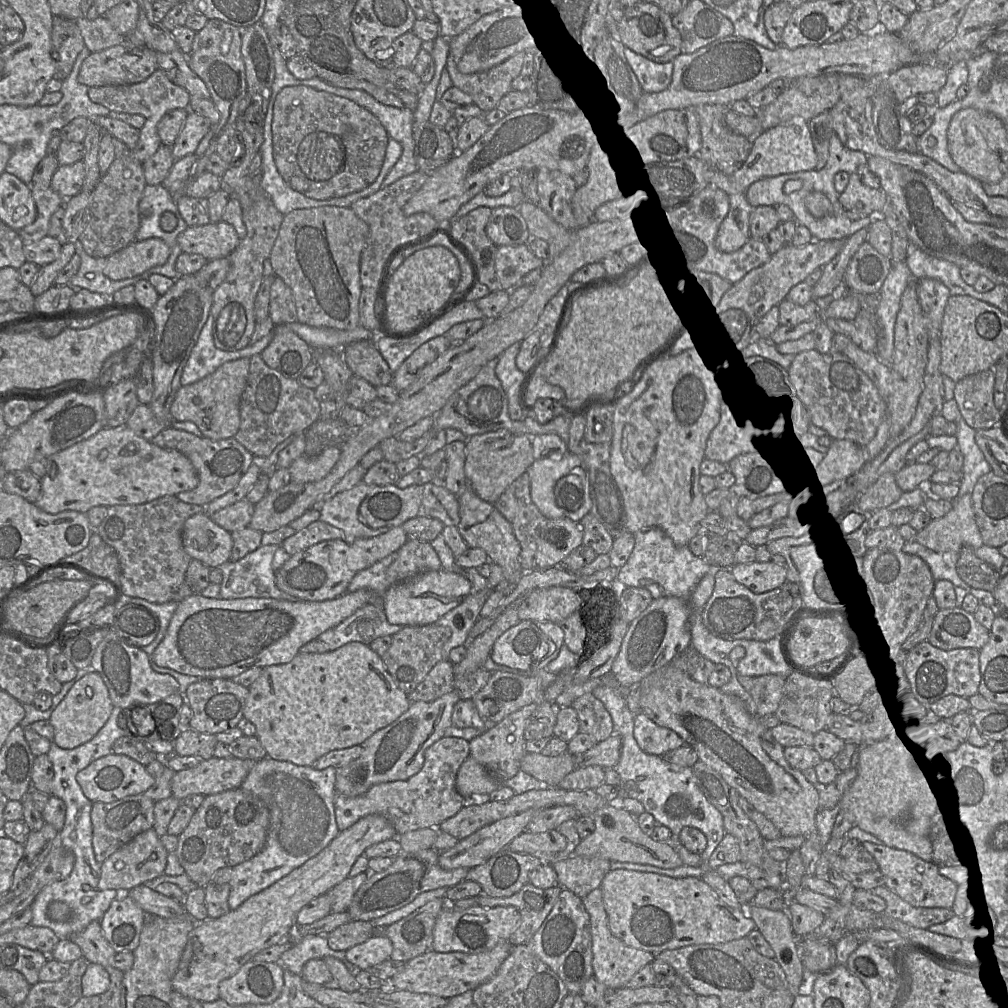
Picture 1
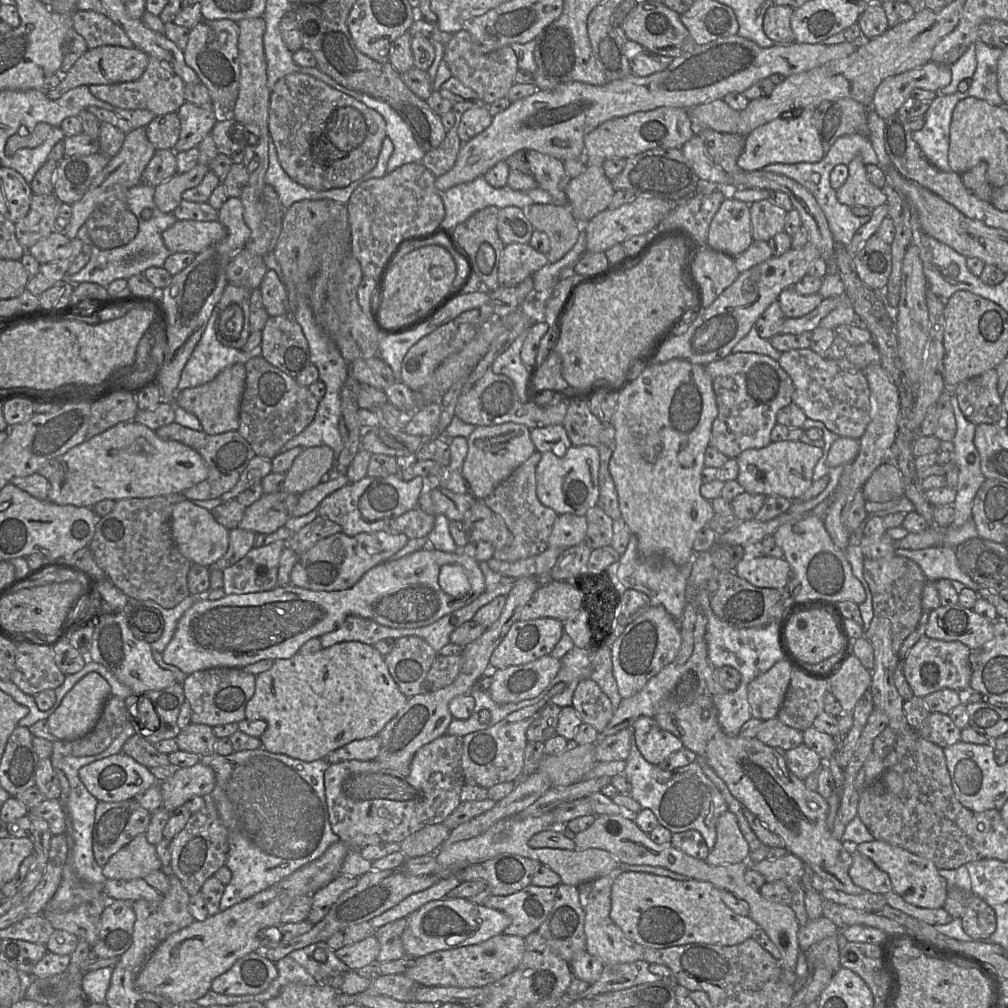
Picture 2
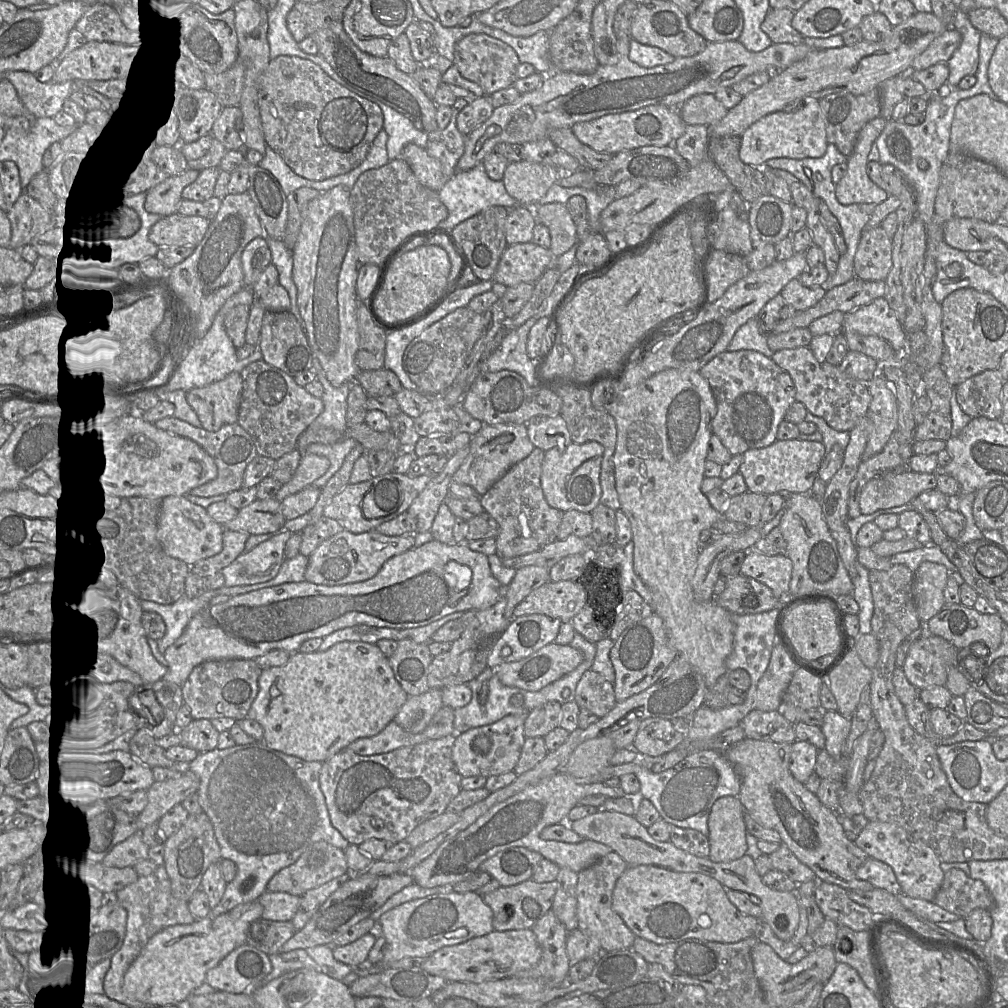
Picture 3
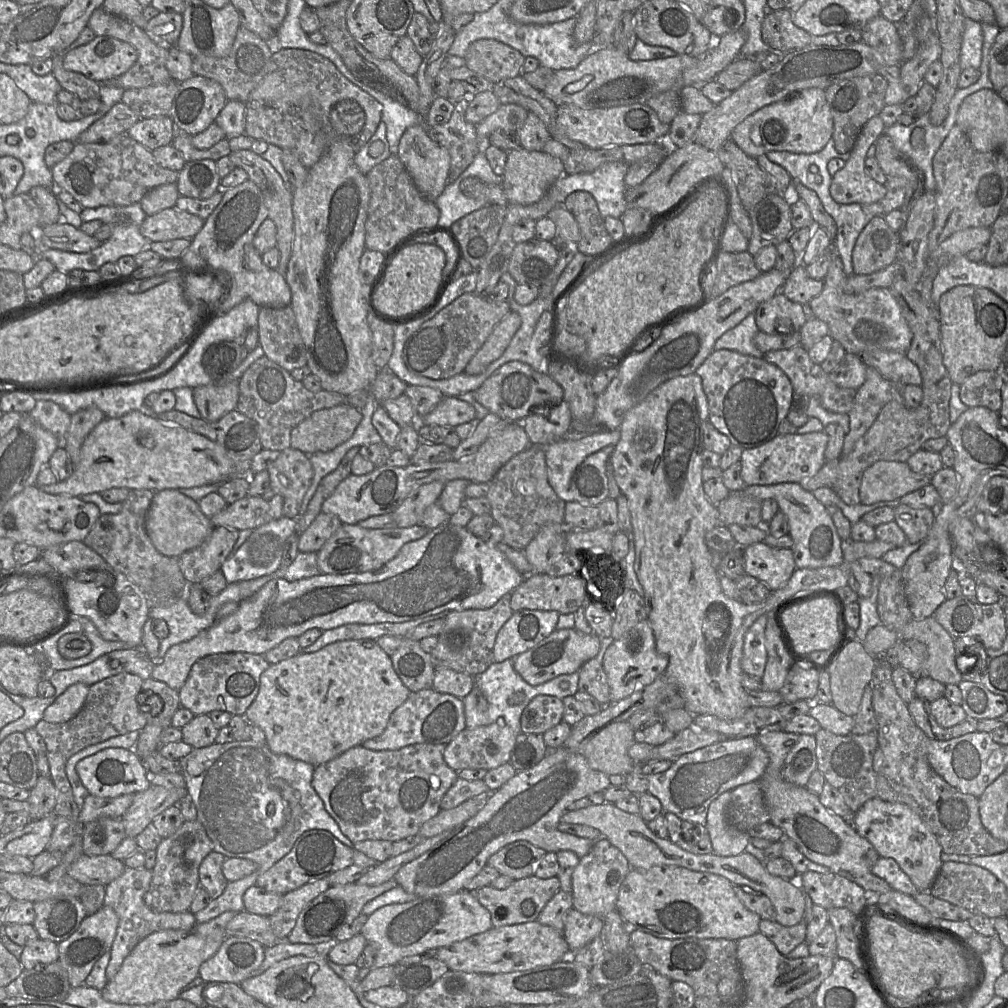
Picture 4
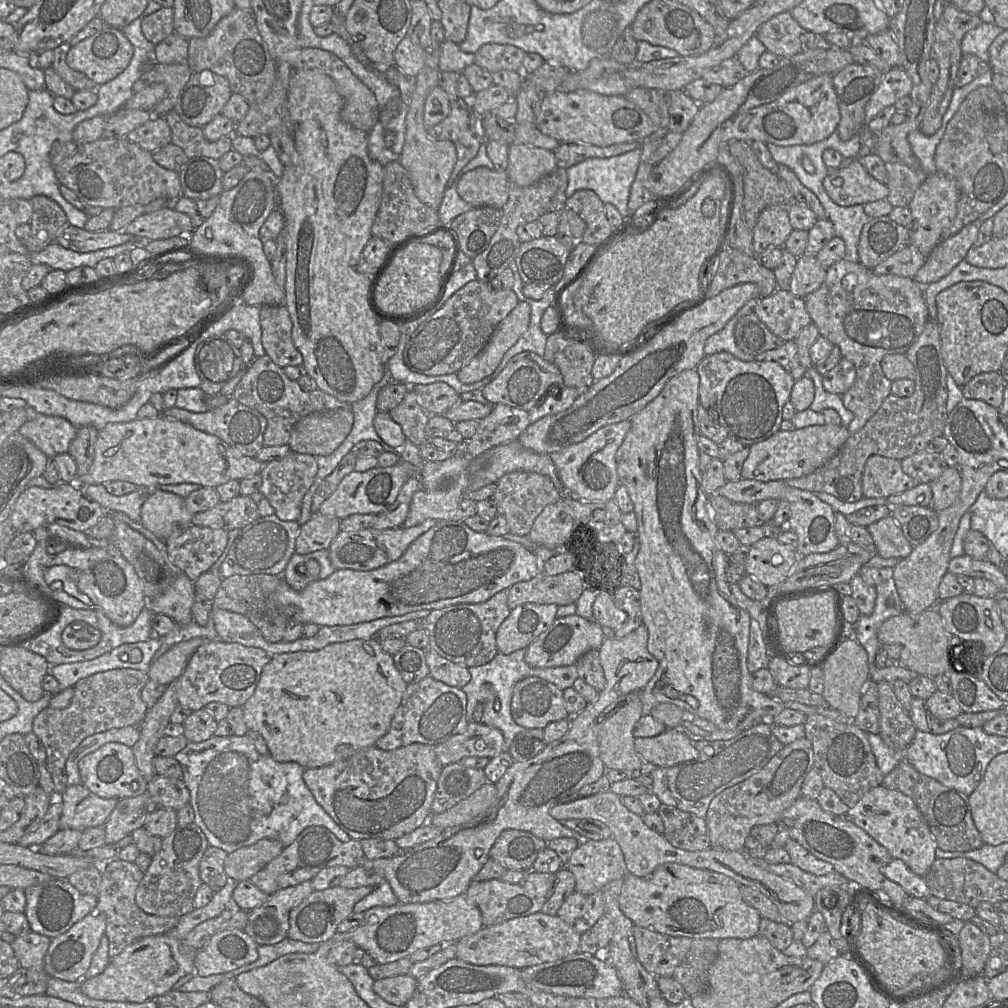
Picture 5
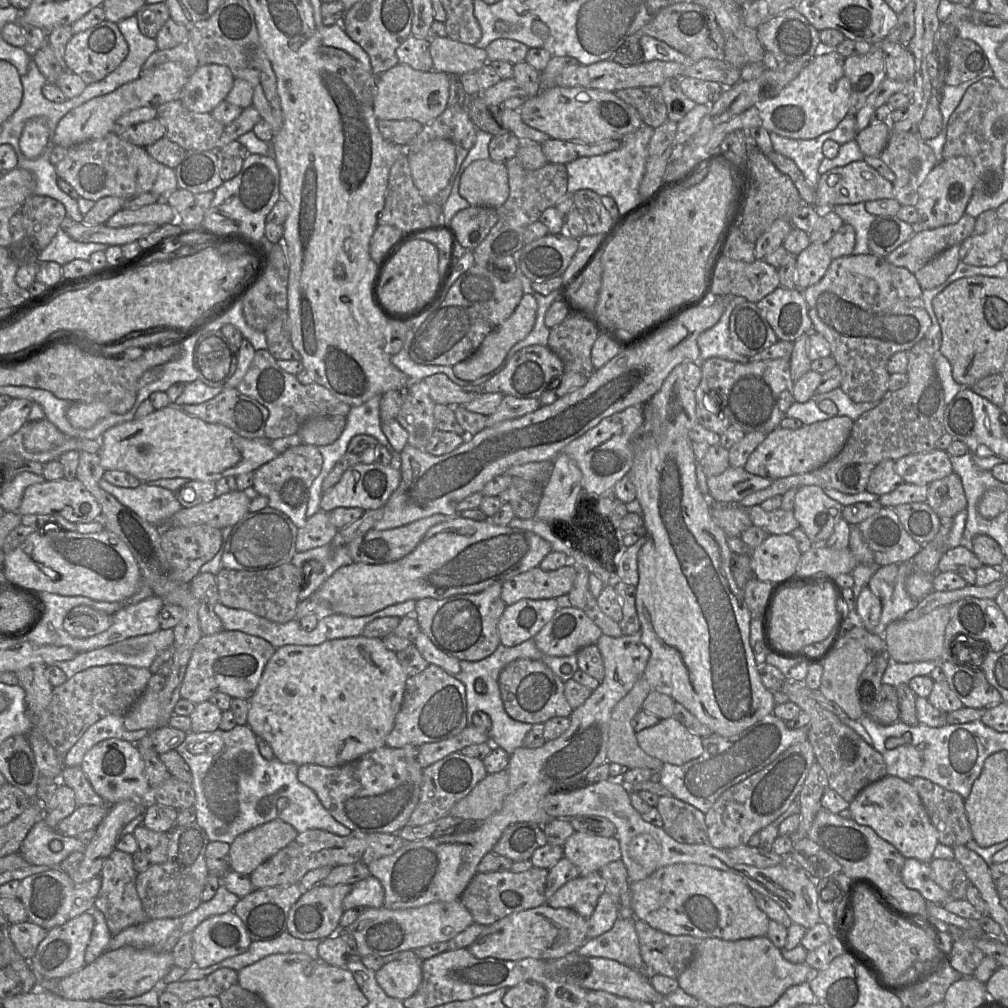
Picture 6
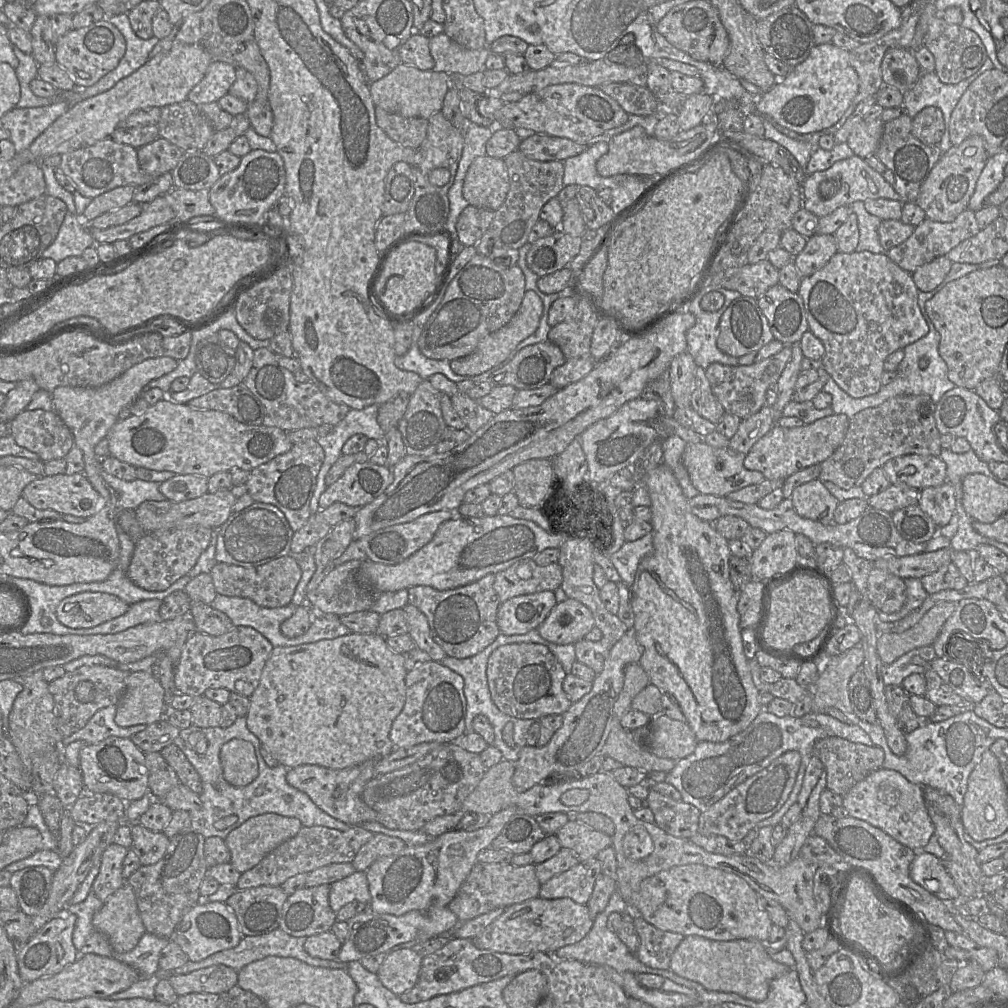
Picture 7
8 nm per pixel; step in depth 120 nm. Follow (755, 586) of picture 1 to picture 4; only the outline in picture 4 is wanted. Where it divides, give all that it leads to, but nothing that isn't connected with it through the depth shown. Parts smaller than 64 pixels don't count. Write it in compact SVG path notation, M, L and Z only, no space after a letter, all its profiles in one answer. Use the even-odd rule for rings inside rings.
M762 541L742 549L744 572L766 584L770 591L783 587L796 569L790 548L772 547Z

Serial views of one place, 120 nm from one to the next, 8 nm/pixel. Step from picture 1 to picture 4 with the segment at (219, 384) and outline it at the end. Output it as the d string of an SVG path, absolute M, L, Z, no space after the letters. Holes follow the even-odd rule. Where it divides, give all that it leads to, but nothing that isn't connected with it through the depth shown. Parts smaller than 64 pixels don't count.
M239 380L223 385L198 386L193 389L193 399L203 420L216 422L237 408Z

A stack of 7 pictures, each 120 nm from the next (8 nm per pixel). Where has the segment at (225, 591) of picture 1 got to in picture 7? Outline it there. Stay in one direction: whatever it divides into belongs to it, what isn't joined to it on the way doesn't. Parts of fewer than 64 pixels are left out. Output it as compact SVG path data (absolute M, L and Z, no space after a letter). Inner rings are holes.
M254 502L239 512L232 512L218 527L215 558L219 563L257 567L291 554L293 535L294 531L281 510L271 504Z

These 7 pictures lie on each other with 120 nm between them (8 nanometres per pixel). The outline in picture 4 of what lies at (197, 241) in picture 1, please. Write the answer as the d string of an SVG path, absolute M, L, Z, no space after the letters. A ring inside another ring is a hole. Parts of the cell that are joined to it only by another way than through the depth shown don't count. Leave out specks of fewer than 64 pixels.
M175 206L146 216L140 233L148 242L164 242L180 238L192 240L202 229L205 221Z

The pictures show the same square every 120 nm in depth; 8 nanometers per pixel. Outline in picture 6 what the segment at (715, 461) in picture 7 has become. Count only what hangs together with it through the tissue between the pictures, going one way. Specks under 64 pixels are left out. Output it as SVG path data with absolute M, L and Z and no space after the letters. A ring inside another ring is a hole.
M728 467L723 473L707 477L709 500L714 504L738 504L751 493L767 488L774 480L748 473L743 467Z

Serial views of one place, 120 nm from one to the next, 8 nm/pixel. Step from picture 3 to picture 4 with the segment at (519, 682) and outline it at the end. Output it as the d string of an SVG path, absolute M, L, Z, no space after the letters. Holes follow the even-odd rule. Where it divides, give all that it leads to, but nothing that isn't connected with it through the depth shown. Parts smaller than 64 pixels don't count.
M575 628L555 629L536 646L512 658L513 667L525 682L538 686L557 676L579 671L584 663L597 656L600 640L594 634L585 634Z

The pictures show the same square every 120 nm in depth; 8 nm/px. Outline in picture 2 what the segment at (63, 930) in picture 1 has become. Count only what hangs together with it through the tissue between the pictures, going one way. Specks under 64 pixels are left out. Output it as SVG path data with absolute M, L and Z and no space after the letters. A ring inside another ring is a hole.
M127 720L126 725L123 728L122 732L111 743L111 745L103 752L92 756L82 756L82 757L67 756L61 762L61 770L64 772L70 785L70 792L66 802L65 812L70 826L70 836L73 840L73 847L72 847L73 867L80 881L84 882L87 885L92 885L96 887L101 892L104 891L104 885L107 879L104 877L102 873L102 867L99 866L95 860L93 853L93 844L92 844L92 833L93 833L93 827L95 821L95 810L99 801L91 793L89 793L89 791L86 789L86 787L80 780L78 773L80 768L82 768L85 765L93 763L97 760L104 759L108 756L121 753L124 743L134 735L135 735L135 730L132 724Z

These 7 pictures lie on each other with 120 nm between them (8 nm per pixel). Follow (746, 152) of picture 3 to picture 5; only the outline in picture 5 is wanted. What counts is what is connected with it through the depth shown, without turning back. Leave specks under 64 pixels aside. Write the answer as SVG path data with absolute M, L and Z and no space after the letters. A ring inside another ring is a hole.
M823 74L793 87L773 102L754 107L737 116L723 130L722 143L741 140L748 143L762 141L778 146L811 145L834 133L840 119L833 76Z

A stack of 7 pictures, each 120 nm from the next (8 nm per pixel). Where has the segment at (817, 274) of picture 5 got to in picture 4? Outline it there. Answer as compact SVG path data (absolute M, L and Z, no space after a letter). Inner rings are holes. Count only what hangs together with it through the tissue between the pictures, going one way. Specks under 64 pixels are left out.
M797 263L779 292L789 300L807 307L807 304L819 295L822 289L823 280L810 278L806 273L805 265Z

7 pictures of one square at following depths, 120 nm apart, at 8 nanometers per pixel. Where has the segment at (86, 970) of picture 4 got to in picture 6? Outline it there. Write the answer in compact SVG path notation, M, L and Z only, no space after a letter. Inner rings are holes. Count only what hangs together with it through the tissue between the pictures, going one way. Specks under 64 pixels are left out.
M86 912L48 930L35 955L29 960L33 972L46 979L62 979L83 968L86 965L85 953L93 928L94 918Z

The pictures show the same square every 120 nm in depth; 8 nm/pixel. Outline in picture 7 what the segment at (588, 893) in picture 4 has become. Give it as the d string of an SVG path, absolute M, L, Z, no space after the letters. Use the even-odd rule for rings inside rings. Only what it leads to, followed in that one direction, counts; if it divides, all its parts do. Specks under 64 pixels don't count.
M570 817L556 836L562 847L573 850L579 861L596 857L598 853L612 845L612 836L592 829Z

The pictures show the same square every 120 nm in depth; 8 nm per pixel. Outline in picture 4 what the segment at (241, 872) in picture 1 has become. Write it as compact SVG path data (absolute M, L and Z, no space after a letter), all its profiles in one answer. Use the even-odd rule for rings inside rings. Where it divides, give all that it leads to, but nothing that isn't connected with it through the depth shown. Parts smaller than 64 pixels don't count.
M248 739L213 743L193 748L179 761L187 795L196 807L196 820L203 825L213 850L226 858L248 859L257 865L252 874L228 882L219 897L195 913L196 923L208 922L227 911L244 911L245 891L256 885L258 877L288 854L296 840L308 830L326 830L344 845L354 845L328 814L312 787L315 766L272 752L266 741L257 743Z

